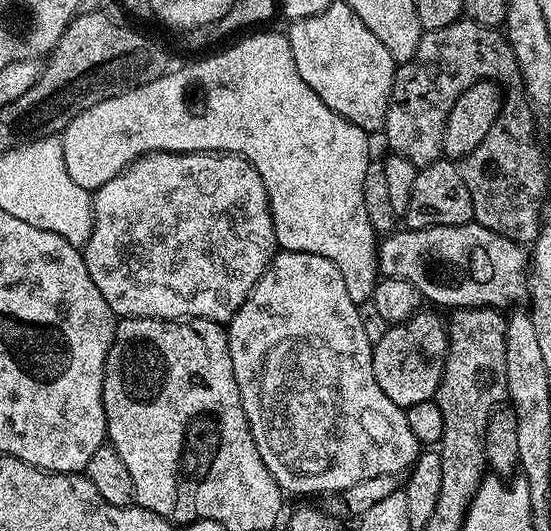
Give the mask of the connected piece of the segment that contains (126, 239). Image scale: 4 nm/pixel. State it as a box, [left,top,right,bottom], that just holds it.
[82,152,278,324]

